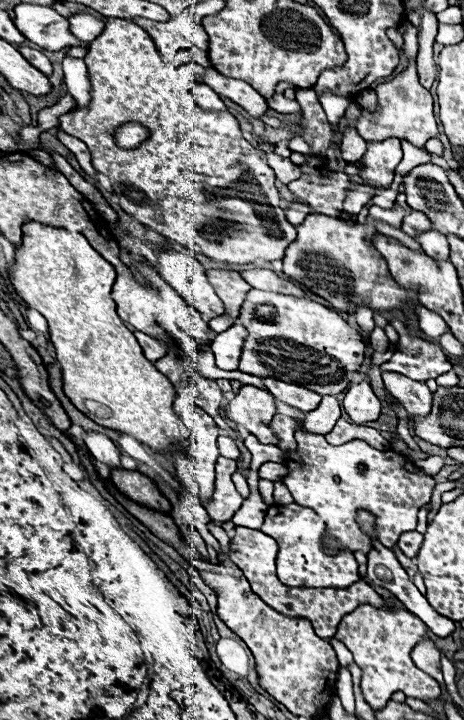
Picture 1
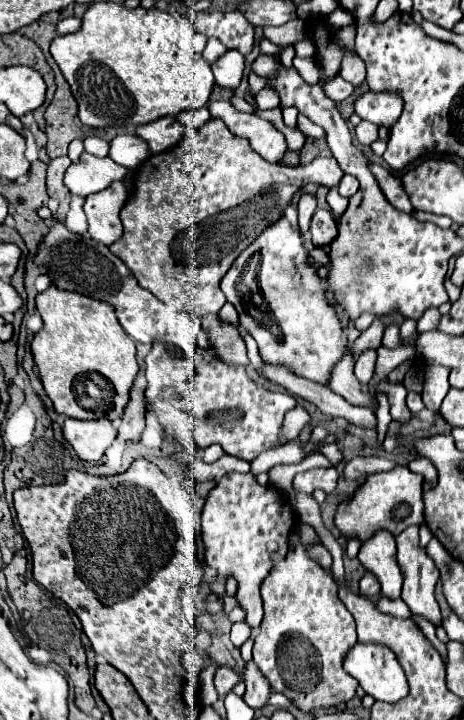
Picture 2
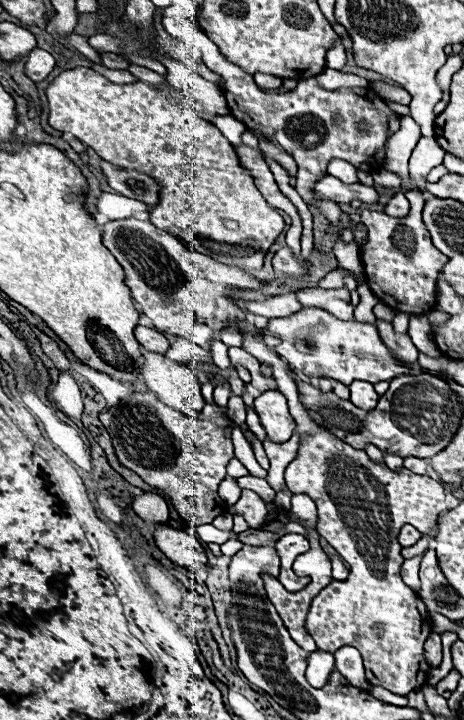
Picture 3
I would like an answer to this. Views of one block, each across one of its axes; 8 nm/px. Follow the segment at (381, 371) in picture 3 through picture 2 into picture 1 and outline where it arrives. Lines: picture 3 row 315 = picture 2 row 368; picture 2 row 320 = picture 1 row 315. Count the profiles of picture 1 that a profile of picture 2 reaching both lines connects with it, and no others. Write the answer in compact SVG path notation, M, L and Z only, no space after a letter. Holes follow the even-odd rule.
M250 290L240 308L238 324L248 330L238 368L246 374L258 378L276 376L324 396L344 392L352 384L354 374L364 366L366 344L362 342L360 332L338 312L312 302L310 298Z

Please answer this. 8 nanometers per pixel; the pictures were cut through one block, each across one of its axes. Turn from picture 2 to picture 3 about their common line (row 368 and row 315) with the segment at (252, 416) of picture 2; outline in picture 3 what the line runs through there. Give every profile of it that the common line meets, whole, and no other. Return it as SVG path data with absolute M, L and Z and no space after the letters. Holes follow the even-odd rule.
M114 220L104 226L104 246L114 252L116 260L122 264L126 274L126 286L132 290L132 298L136 304L140 304L142 312L154 322L154 326L162 332L182 336L192 340L194 344L202 346L204 350L210 350L210 344L214 338L218 338L220 330L226 328L228 322L244 320L244 310L236 304L232 294L236 290L258 290L262 288L262 280L254 278L250 272L236 268L236 266L224 266L196 250L186 248L182 242L178 242L172 234L156 228L150 220Z

